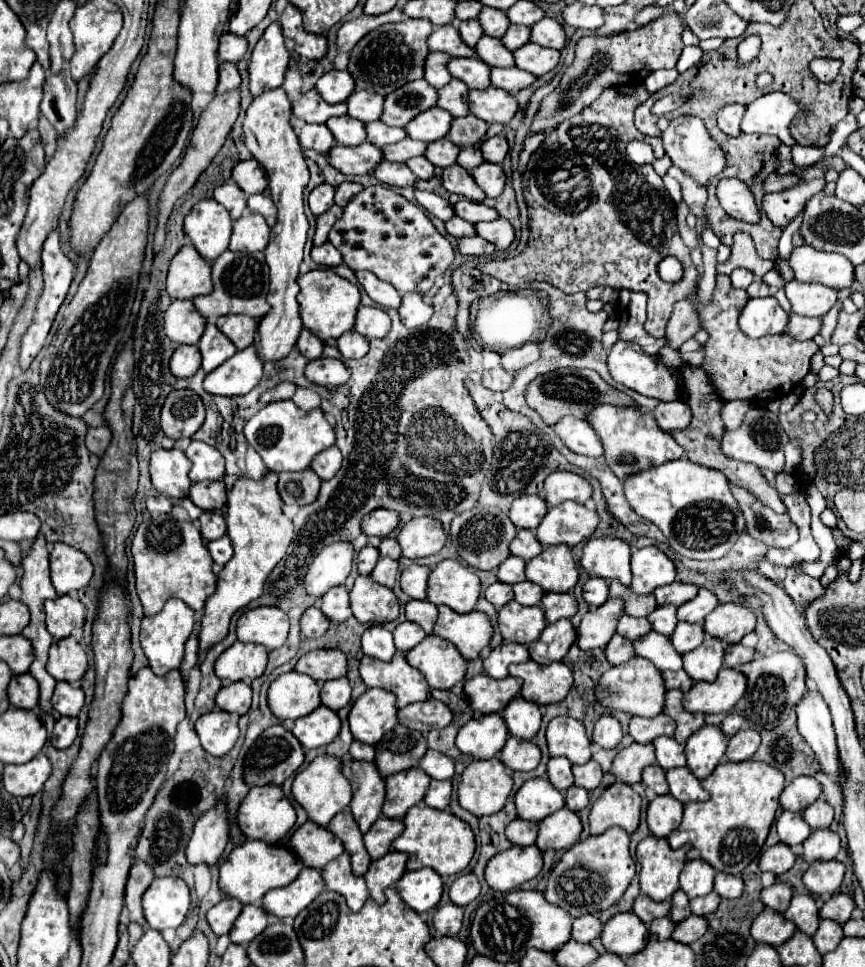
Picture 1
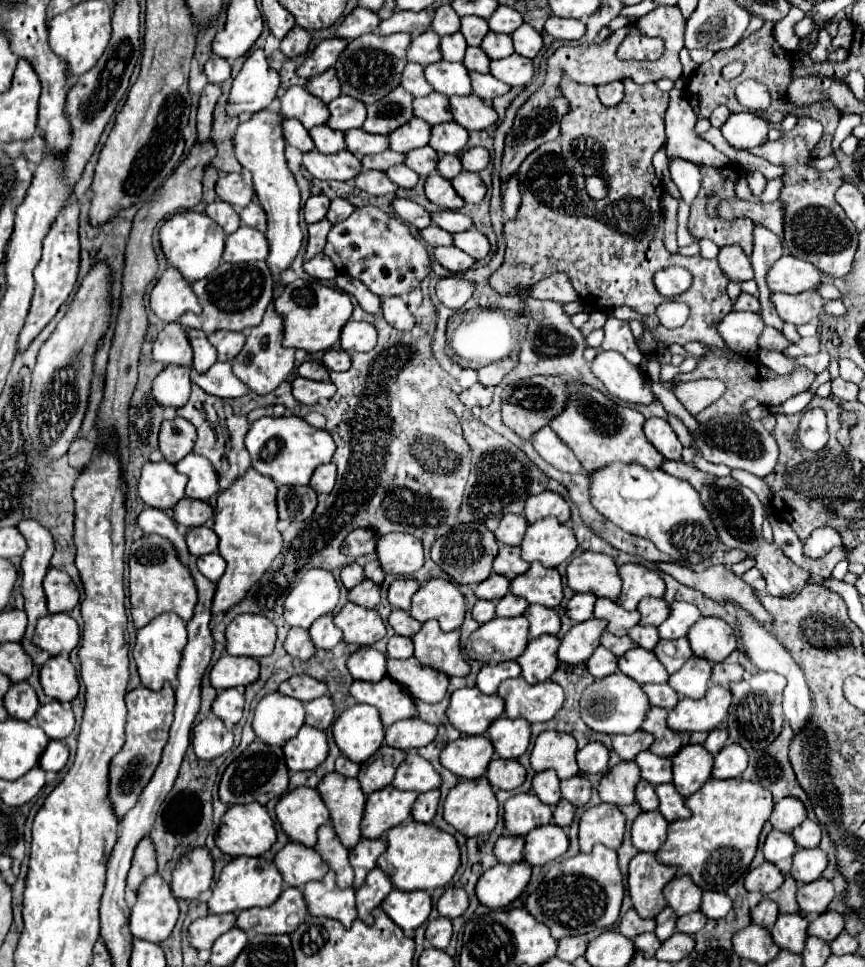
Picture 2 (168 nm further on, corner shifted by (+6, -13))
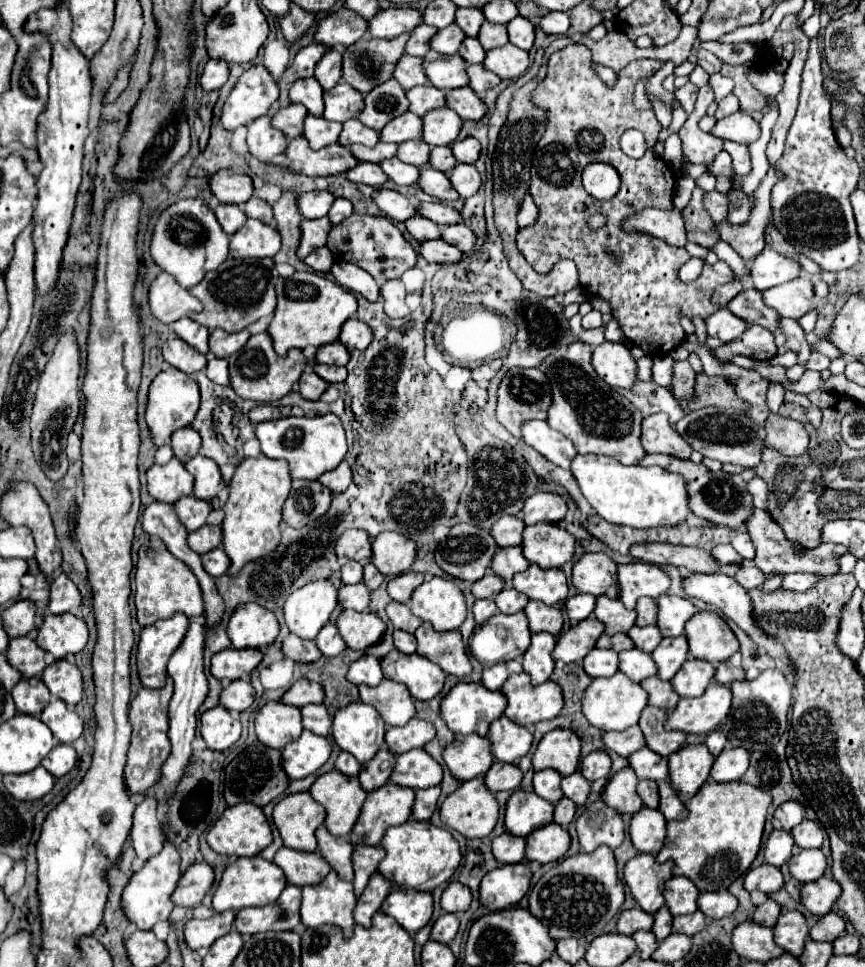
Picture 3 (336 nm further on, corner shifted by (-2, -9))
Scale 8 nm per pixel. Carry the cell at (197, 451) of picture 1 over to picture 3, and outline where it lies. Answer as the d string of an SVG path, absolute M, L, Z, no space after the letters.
M198 454L190 462L186 462L186 468L196 478L194 496L200 500L212 500L226 486L220 468L212 458Z

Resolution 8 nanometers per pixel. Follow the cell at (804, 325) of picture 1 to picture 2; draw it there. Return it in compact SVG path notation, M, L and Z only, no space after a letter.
M766 328L760 338L758 338L758 350L776 350L782 352L790 342L784 338L782 332L778 332L776 328Z

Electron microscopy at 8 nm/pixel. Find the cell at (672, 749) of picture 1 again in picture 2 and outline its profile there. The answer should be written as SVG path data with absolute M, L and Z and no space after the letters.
M650 750L640 752L634 758L636 766L640 768L640 776L642 780L650 782L650 784L664 784L664 782L672 782L672 762L670 758L660 758L656 754L652 754Z

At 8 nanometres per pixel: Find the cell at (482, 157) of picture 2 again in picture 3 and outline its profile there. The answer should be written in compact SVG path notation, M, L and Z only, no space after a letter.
M464 138L464 140L458 140L458 142L452 144L452 152L454 152L458 162L476 164L476 160L480 158L482 146L480 146L480 142L476 138Z

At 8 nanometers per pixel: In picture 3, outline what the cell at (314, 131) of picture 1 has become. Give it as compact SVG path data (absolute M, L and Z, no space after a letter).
M290 104L286 108L280 108L278 114L272 116L272 126L282 130L286 138L298 138L304 134L304 120L308 112L300 104Z

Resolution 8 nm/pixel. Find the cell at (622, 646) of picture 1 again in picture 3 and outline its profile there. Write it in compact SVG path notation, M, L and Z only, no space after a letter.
M594 648L590 650L590 654L584 658L582 662L584 670L588 676L592 678L600 678L600 676L612 676L618 670L618 654L608 648Z

